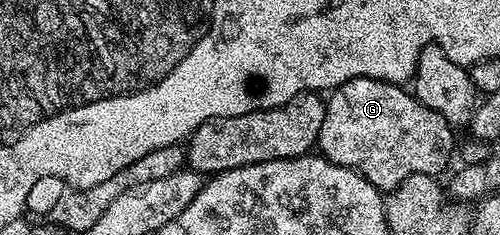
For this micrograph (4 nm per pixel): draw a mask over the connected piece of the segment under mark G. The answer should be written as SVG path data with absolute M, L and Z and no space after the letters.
M357 77L338 86L325 98L324 121L320 123L317 152L340 167L355 169L372 187L383 191L395 189L408 175L441 174L441 169L450 161L450 152L454 149L455 130L439 113L424 107L402 85L393 85L390 81L377 81L367 77Z

